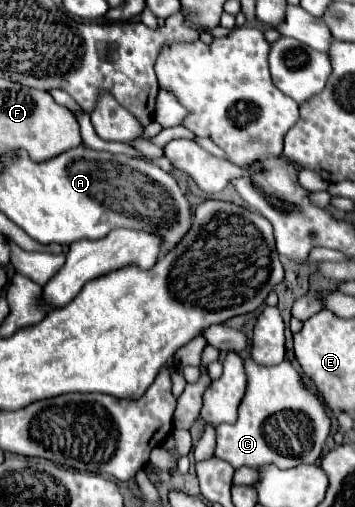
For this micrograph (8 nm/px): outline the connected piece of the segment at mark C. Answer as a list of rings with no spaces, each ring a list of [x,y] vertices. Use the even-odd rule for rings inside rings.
[[[252,358],[244,360],[248,378],[246,394],[238,406],[238,420],[216,428],[216,458],[228,462],[232,468],[274,464],[278,468],[294,468],[298,464],[314,464],[330,436],[330,416],[324,402],[306,388],[302,376],[284,360],[276,366],[256,364]],[[298,414],[300,414],[300,444],[298,444]]]

